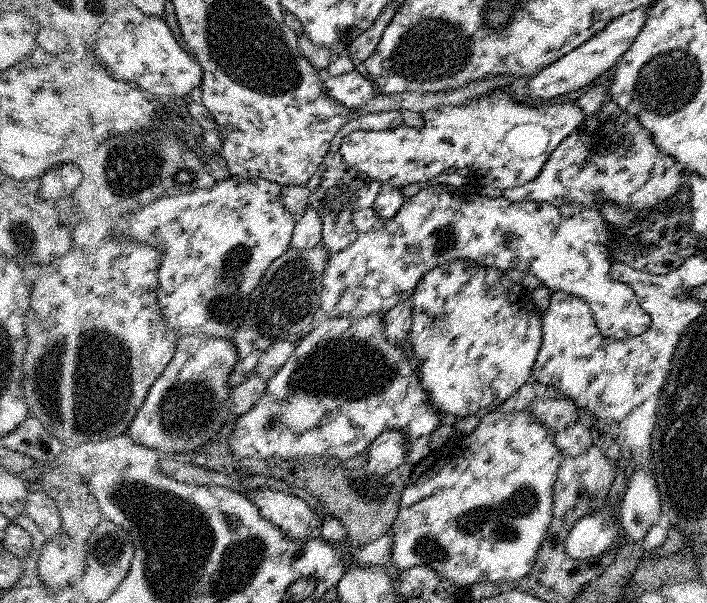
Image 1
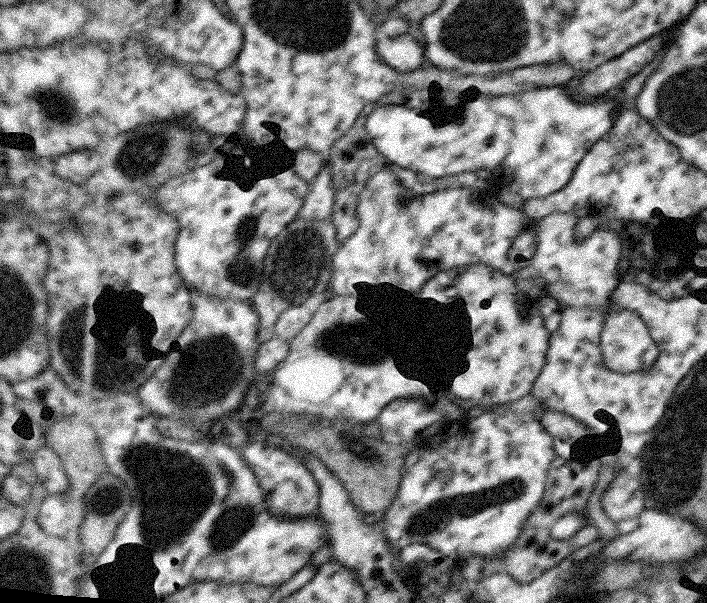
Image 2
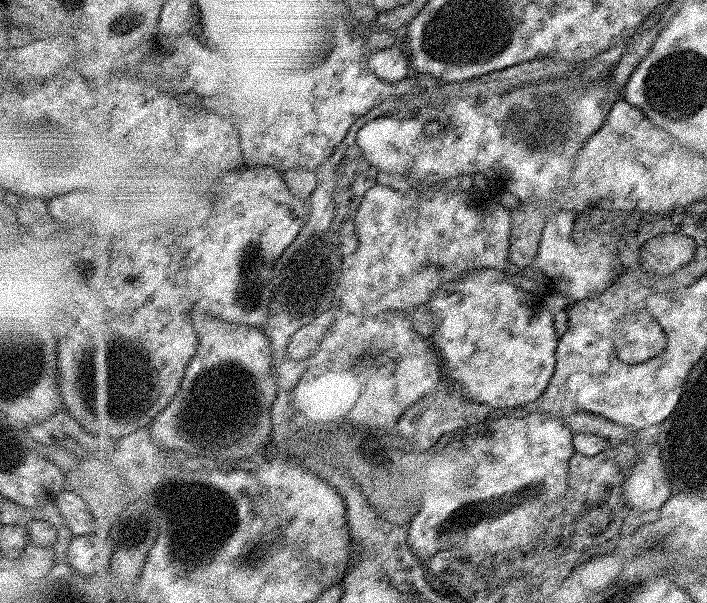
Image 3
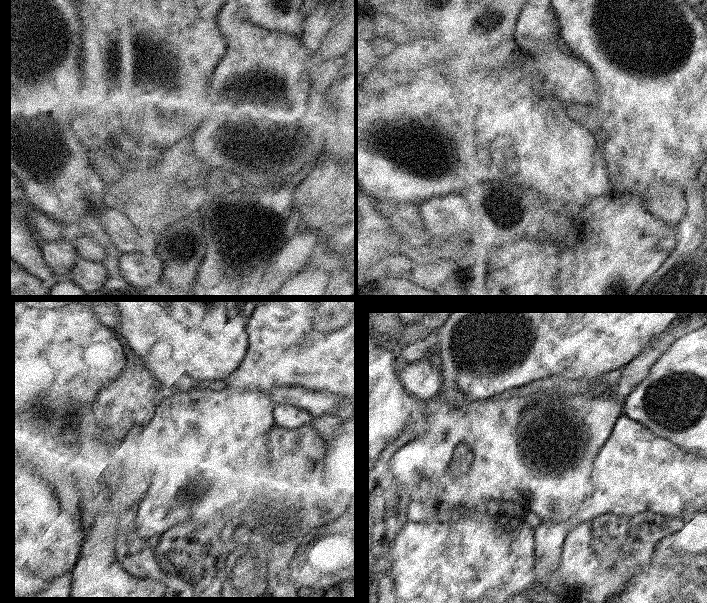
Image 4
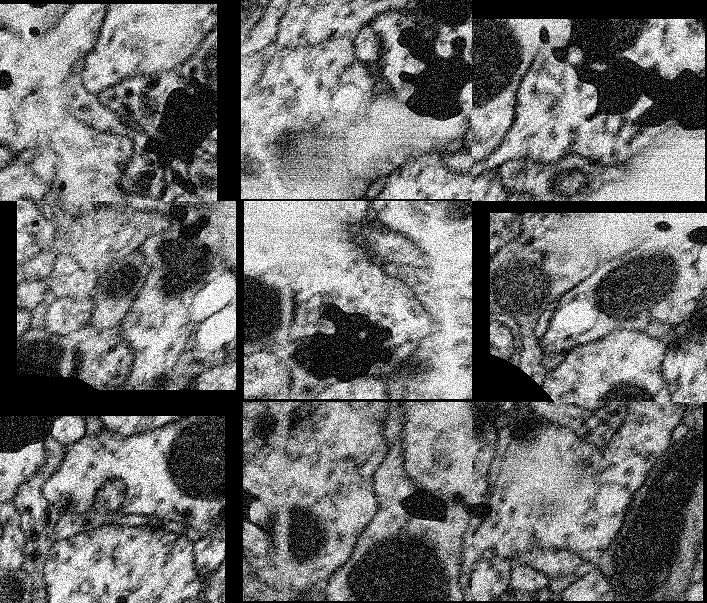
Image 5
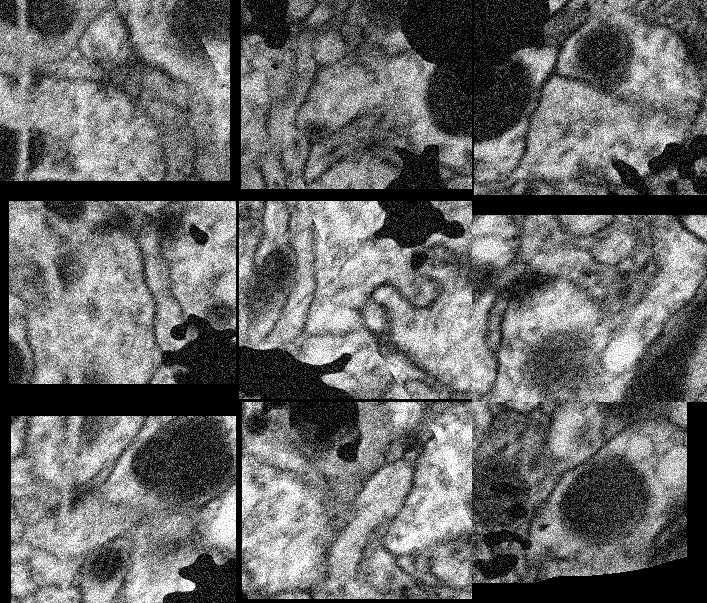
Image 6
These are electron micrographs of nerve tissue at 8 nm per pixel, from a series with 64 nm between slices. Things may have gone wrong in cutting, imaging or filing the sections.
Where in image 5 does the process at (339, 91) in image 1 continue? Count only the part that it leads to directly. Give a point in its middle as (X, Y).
(67, 430)

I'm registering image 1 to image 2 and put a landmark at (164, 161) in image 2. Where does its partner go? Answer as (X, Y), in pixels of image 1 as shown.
(152, 185)

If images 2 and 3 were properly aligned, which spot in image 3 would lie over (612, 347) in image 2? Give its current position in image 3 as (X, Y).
(622, 339)

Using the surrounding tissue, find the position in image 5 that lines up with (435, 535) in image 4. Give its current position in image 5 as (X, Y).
(85, 548)

